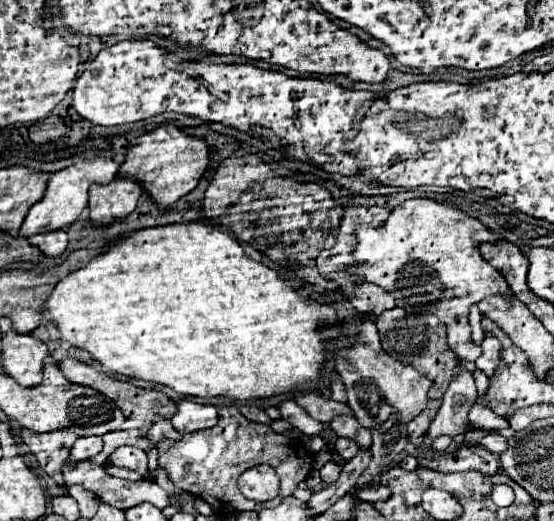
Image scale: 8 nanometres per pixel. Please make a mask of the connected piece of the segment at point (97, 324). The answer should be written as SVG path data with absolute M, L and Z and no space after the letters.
M200 221L170 223L170 225L160 225L160 227L142 227L142 229L124 233L114 245L108 247L108 251L90 259L90 263L86 263L86 267L80 267L80 269L68 273L64 279L60 279L58 285L54 287L54 291L48 295L44 309L48 311L48 315L52 317L52 323L58 327L58 331L70 345L86 349L96 361L100 361L112 373L162 383L162 385L168 385L170 389L174 389L178 395L196 395L196 397L224 395L224 397L238 399L238 401L288 393L300 385L306 385L306 389L316 385L318 377L320 377L324 353L326 353L322 339L318 337L318 327L338 323L338 315L334 309L298 295L294 291L294 287L288 285L278 275L278 271L248 259L234 237L230 237L226 231L218 229L216 225L206 225Z

